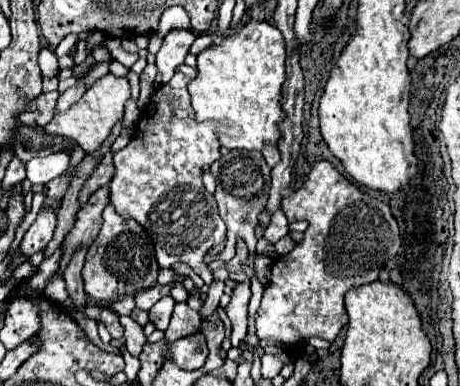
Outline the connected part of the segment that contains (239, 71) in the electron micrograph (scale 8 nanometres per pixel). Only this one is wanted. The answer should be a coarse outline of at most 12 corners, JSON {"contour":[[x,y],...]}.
{"contour":[[250,20],[188,84],[228,150],[278,144],[284,40]]}

